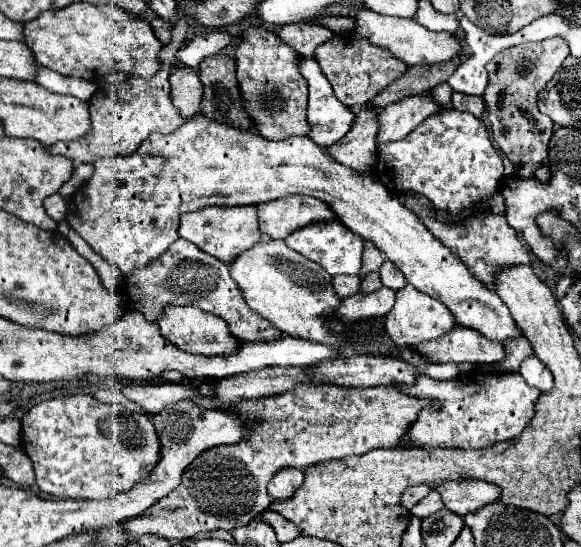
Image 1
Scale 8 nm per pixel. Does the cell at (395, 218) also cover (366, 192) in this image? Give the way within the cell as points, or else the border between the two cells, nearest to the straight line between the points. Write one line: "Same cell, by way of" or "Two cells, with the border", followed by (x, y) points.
Same cell, by way of (379, 203)

